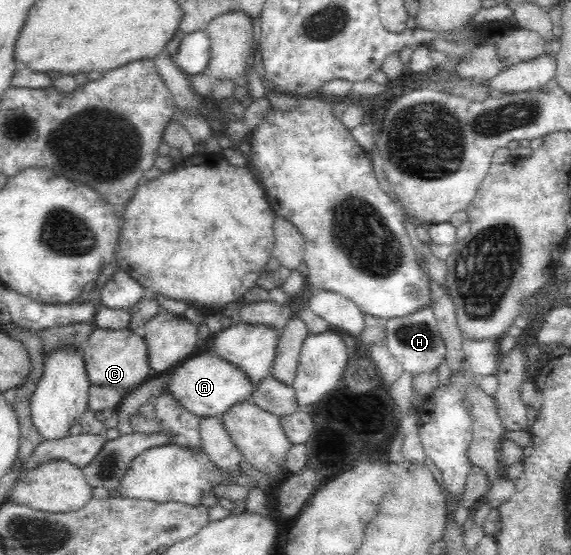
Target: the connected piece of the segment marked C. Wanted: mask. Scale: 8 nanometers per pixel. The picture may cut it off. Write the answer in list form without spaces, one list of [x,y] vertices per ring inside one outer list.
[[[95,327],[88,341],[86,341],[86,345],[81,350],[82,360],[84,360],[84,370],[86,370],[88,382],[90,382],[87,404],[93,413],[110,413],[112,410],[117,410],[122,399],[130,391],[153,376],[150,366],[148,366],[148,348],[146,348],[146,342],[144,342],[141,332],[132,332],[128,327],[123,330],[98,329]]]

